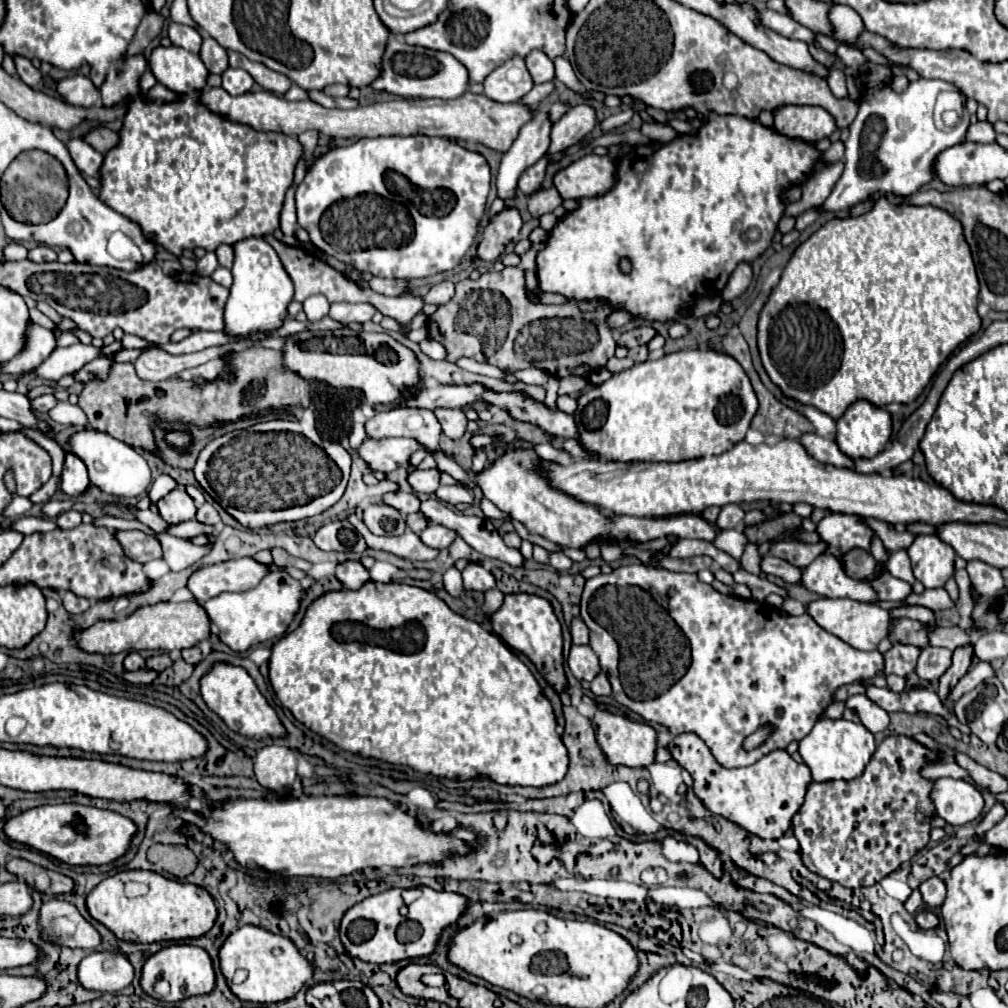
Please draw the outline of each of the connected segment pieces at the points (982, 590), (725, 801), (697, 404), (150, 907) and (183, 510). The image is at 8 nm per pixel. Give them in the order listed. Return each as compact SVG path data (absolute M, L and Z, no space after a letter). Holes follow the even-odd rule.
M970 560L966 570L970 574L972 586L982 596L982 598L978 598L978 602L992 600L996 596L996 592L1004 586L1002 572L998 568L994 568L994 566L990 566L990 564L984 564L982 560Z
M696 734L676 736L668 744L668 750L672 758L690 772L694 780L692 790L710 812L732 820L760 838L776 840L790 828L790 820L802 806L806 788L812 782L808 766L798 764L786 750L774 750L752 766L732 770L720 766L710 748Z
M678 350L672 354L666 354L658 360L646 360L642 364L632 366L630 370L618 372L614 374L610 380L606 380L600 386L592 386L584 396L578 398L578 412L574 414L578 428L580 428L580 442L586 450L594 452L600 458L608 458L608 460L616 460L616 462L634 462L634 460L644 460L644 462L680 462L680 460L690 460L690 458L702 458L702 456L712 456L712 454L722 454L728 450L728 444L736 444L740 440L744 440L752 418L758 412L758 400L756 400L756 392L752 388L752 382L748 378L748 374L744 372L744 368L728 354L716 352L716 350Z
M128 870L102 880L86 898L86 908L94 920L104 924L116 938L128 942L162 942L162 940L184 940L206 934L216 920L214 898L196 884L182 884L164 878L150 870ZM124 882L140 882L150 890L144 896L126 896Z
M176 488L158 500L158 512L168 524L180 524L194 520L196 506L184 488Z

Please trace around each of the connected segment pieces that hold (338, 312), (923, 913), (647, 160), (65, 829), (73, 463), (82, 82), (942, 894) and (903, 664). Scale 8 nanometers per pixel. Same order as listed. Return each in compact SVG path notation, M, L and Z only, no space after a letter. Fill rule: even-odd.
M332 304L330 306L330 318L338 322L368 322L374 314L374 308L370 304Z
M920 910L918 914L916 914L916 922L918 922L918 926L920 928L924 928L924 930L932 930L932 928L936 928L938 926L938 916L932 912L932 910Z
M718 114L718 118L710 118L706 124L702 124L698 128L696 134L680 134L676 136L672 142L660 144L660 142L650 142L650 144L636 144L630 152L626 152L624 156L620 156L616 160L616 180L614 186L602 194L602 196L594 196L594 198L580 198L578 200L578 208L572 212L566 212L566 216L562 216L556 226L548 232L546 244L544 248L538 252L536 256L536 278L538 278L538 290L536 294L526 292L528 300L540 304L540 294L544 292L554 292L554 294L562 294L570 300L600 300L600 302L608 302L612 310L626 310L630 312L634 318L638 320L650 320L650 322L674 322L674 320L682 320L684 314L690 316L694 304L702 298L710 298L710 296L720 296L720 292L726 288L730 274L734 272L734 268L740 262L748 262L752 264L754 260L758 260L764 250L772 244L776 232L778 232L778 222L784 216L784 200L782 194L796 186L796 184L804 184L814 172L822 170L826 164L822 160L822 152L814 146L808 144L806 140L790 138L784 136L780 132L776 132L774 126L764 126L754 118L746 118L740 114ZM750 228L758 228L760 230L760 240L752 242L752 240L742 240L742 234ZM628 258L632 262L632 270L628 274L620 272L620 260Z
M54 804L30 808L4 822L4 834L38 852L58 858L70 866L102 866L124 856L136 836L138 826L112 810L100 810L82 804Z
M66 452L60 488L70 496L80 496L88 486L90 486L90 480L88 480L84 462L78 456L74 456L72 452Z
M82 74L60 80L58 92L64 96L64 100L68 104L80 106L80 108L96 106L98 98L100 98L98 88L92 84L92 80L88 76L82 76Z
M936 876L928 878L926 882L922 882L918 890L922 892L922 898L924 898L924 902L926 902L930 908L942 906L942 902L944 902L944 898L946 898L946 884L944 884L940 878L936 878Z
M894 640L890 650L884 654L884 674L886 676L890 676L890 674L898 674L898 676L914 674L916 660L918 660L920 652L922 652L922 648Z

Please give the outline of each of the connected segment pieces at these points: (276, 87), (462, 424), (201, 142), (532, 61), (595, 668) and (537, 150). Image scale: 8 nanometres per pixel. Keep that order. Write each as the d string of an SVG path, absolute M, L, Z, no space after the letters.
M228 50L228 58L230 58L230 66L244 68L268 92L286 94L290 90L290 86L292 86L292 80L288 80L288 76L284 76L280 72L272 72L268 66L264 66L260 62L252 62L246 56L240 56L238 52Z
M438 408L434 414L442 426L442 432L448 438L456 440L456 438L464 436L468 420L466 420L466 414L462 408Z
M192 90L192 92L178 94L178 100L174 102L152 102L150 98L134 100L122 118L118 144L104 154L104 164L100 166L98 198L110 208L114 208L118 214L136 222L148 240L152 240L156 246L162 246L174 256L182 256L184 250L194 250L194 248L216 250L220 244L236 244L238 240L244 240L250 236L262 238L264 234L274 232L278 228L278 216L282 210L284 194L294 180L294 166L298 158L302 156L302 144L298 142L298 138L282 134L282 132L256 132L254 128L248 128L246 124L232 124L232 120L224 120L224 116L216 116L216 112L204 106L200 102L200 96L202 96L200 90Z
M530 52L528 54L528 72L536 84L550 82L554 78L554 64L544 52Z
M572 646L568 656L568 666L578 680L592 682L600 674L598 656L592 652L590 646Z
M538 110L532 116L532 120L528 120L522 126L518 138L514 140L512 148L504 154L500 164L500 174L496 180L500 198L510 198L516 190L518 176L546 154L550 144L550 132L552 120L544 110Z

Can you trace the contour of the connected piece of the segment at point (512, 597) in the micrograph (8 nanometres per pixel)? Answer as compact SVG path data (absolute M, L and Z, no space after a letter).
M506 594L502 606L490 616L492 630L514 650L526 654L530 662L538 668L538 672L546 678L546 682L558 692L570 692L570 684L564 672L564 638L562 638L562 626L554 614L552 604L536 594Z

